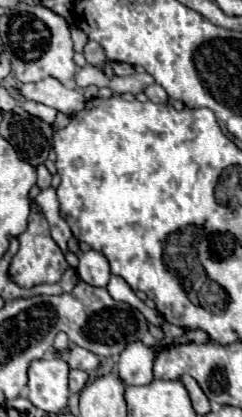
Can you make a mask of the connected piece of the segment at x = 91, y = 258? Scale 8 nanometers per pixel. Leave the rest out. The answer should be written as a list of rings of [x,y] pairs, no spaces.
[[[87,251],[79,257],[77,273],[81,281],[93,287],[107,287],[109,281],[109,261],[99,251]]]

